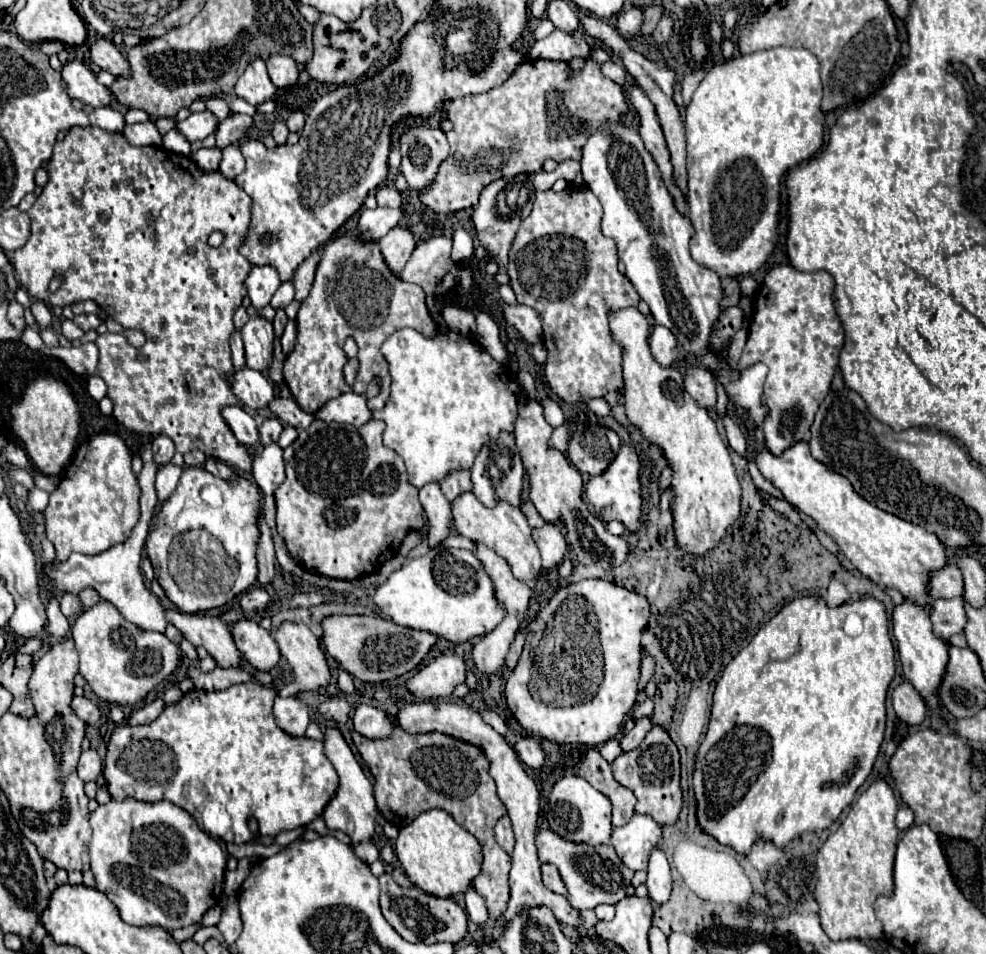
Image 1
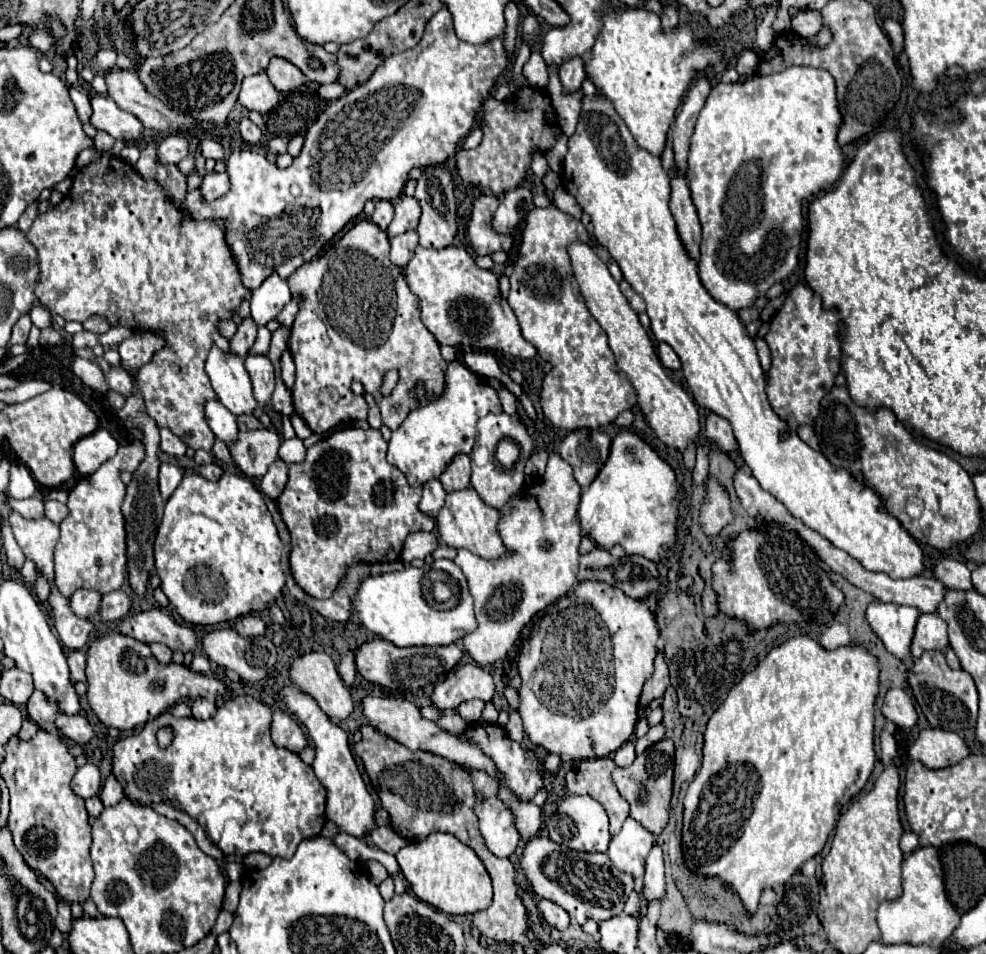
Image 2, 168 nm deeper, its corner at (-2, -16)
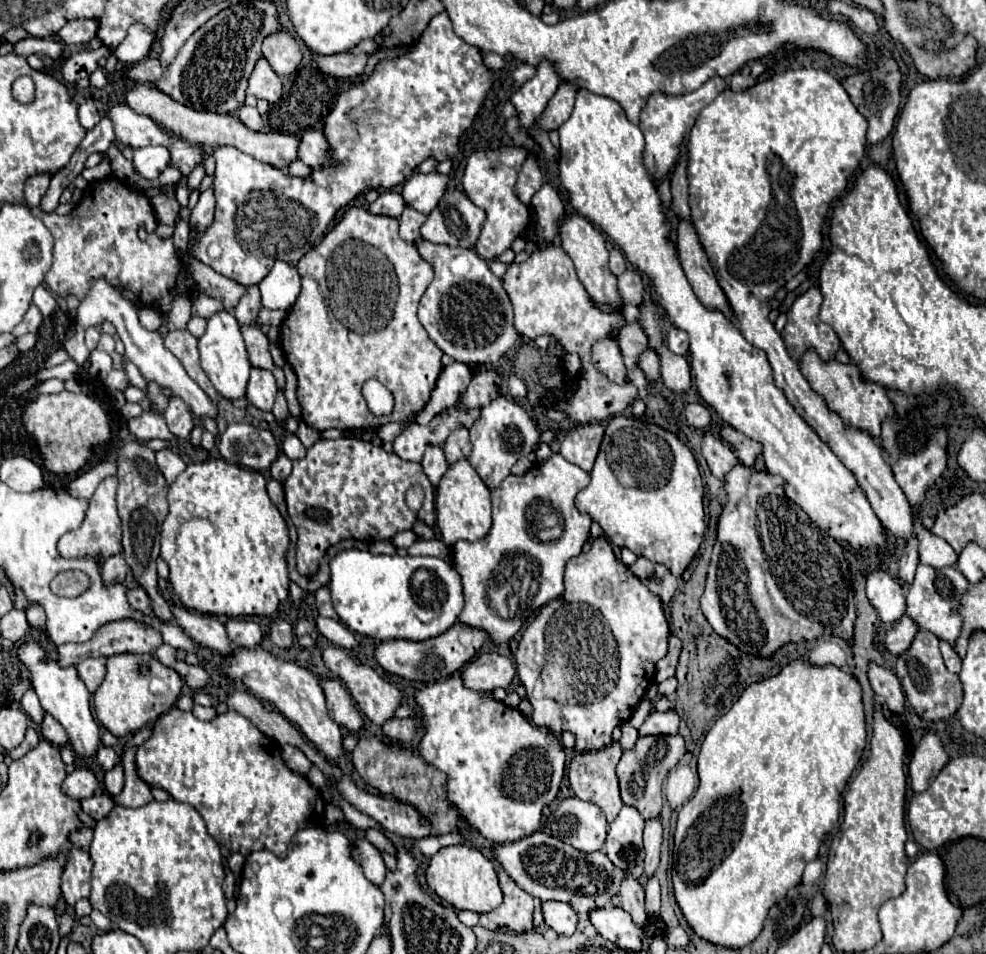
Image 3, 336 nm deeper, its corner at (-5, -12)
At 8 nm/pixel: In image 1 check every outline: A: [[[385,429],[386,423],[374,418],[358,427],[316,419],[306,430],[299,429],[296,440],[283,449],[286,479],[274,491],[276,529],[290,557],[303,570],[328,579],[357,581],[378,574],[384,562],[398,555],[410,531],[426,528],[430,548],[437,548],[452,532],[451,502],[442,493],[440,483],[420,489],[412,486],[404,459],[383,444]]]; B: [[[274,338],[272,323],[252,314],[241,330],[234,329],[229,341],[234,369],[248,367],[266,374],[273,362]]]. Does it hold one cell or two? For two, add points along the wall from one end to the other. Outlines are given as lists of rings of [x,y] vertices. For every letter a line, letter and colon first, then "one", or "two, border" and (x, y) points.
A: two, border (419, 489), (418, 498), (423, 507), (426, 527)
B: two, border (241, 330), (244, 348), (246, 366)

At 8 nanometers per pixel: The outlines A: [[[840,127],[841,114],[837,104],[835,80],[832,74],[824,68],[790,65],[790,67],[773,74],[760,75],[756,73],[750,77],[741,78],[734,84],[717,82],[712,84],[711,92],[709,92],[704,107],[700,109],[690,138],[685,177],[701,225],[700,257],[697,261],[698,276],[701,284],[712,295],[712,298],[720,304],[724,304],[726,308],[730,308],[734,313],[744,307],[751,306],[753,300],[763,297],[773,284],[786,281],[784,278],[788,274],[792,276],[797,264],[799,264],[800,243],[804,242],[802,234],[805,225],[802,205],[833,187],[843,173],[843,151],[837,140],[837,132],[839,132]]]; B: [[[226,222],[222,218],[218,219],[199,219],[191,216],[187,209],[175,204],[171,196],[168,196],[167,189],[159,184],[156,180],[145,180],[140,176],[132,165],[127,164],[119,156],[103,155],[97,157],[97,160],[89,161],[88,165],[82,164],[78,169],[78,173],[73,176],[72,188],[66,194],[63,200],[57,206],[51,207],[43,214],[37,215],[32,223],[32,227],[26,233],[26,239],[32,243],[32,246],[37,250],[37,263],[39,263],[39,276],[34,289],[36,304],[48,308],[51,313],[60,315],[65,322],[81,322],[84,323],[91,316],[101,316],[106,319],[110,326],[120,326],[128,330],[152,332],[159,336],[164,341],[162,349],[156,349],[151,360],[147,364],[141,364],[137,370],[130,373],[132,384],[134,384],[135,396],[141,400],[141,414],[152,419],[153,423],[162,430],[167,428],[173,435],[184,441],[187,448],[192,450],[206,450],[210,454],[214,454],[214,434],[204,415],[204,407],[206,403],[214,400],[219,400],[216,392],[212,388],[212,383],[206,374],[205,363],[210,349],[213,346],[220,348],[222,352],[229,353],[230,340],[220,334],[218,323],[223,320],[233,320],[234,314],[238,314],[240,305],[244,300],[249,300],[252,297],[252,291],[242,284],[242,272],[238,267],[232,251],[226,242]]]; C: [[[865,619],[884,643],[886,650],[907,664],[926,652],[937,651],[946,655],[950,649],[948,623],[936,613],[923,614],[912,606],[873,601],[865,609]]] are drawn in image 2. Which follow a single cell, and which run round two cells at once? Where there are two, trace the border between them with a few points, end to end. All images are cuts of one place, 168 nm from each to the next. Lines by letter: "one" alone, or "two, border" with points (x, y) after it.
A: one
B: one
C: two, border (921, 613), (915, 623), (915, 632), (911, 640), (910, 647), (913, 658)

